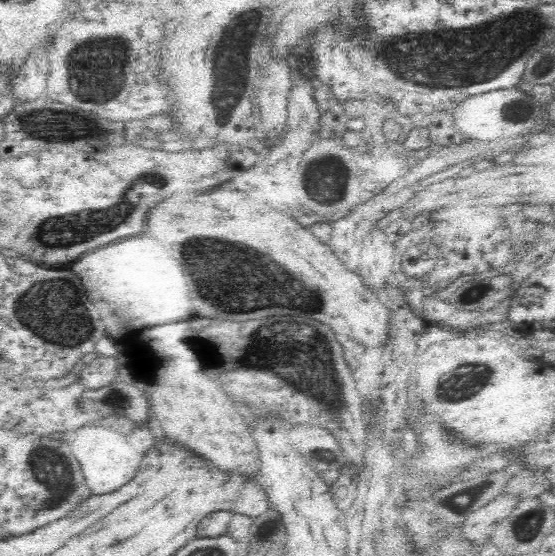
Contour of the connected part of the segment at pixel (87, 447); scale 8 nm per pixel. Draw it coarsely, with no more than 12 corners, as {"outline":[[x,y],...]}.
{"outline":[[124,429],[64,433],[97,496],[137,474],[142,454]]}

